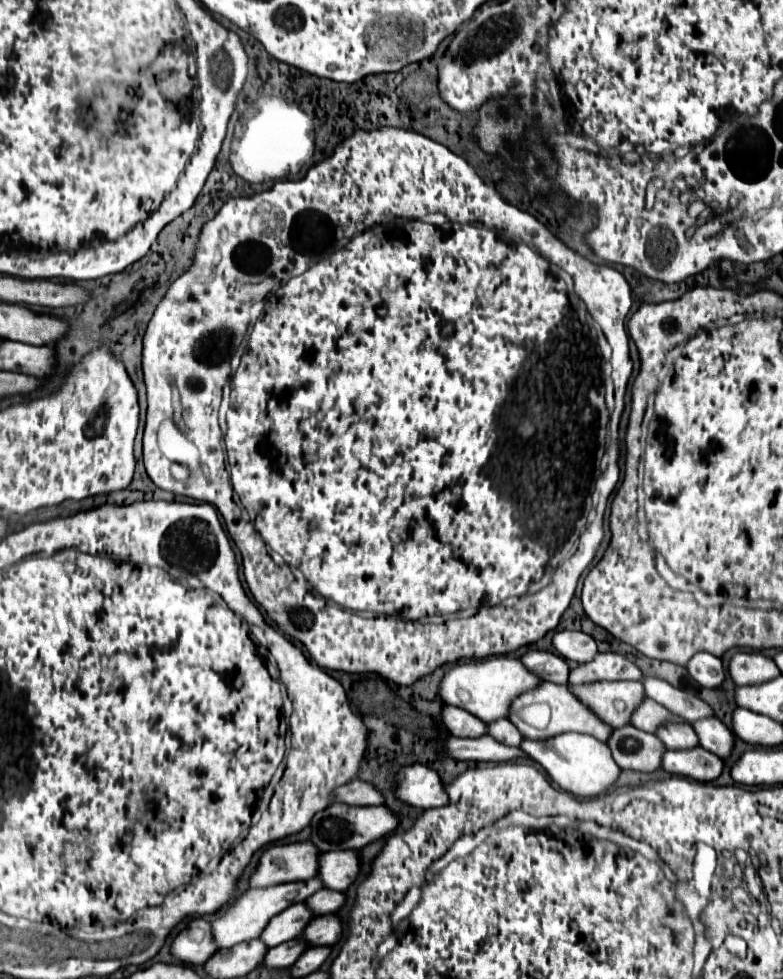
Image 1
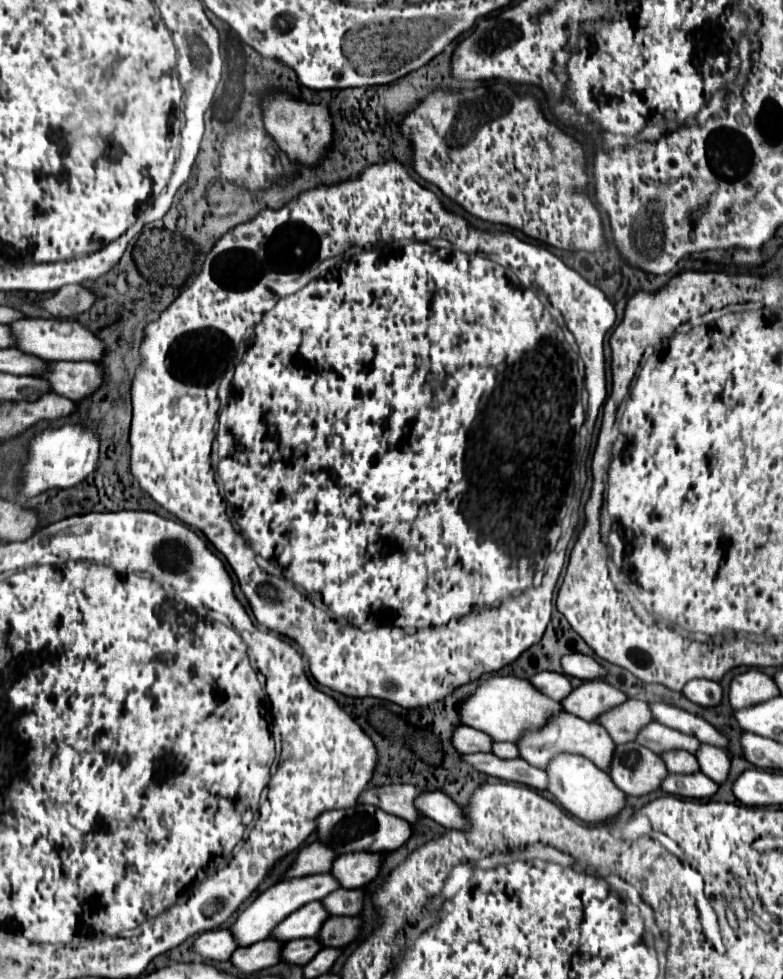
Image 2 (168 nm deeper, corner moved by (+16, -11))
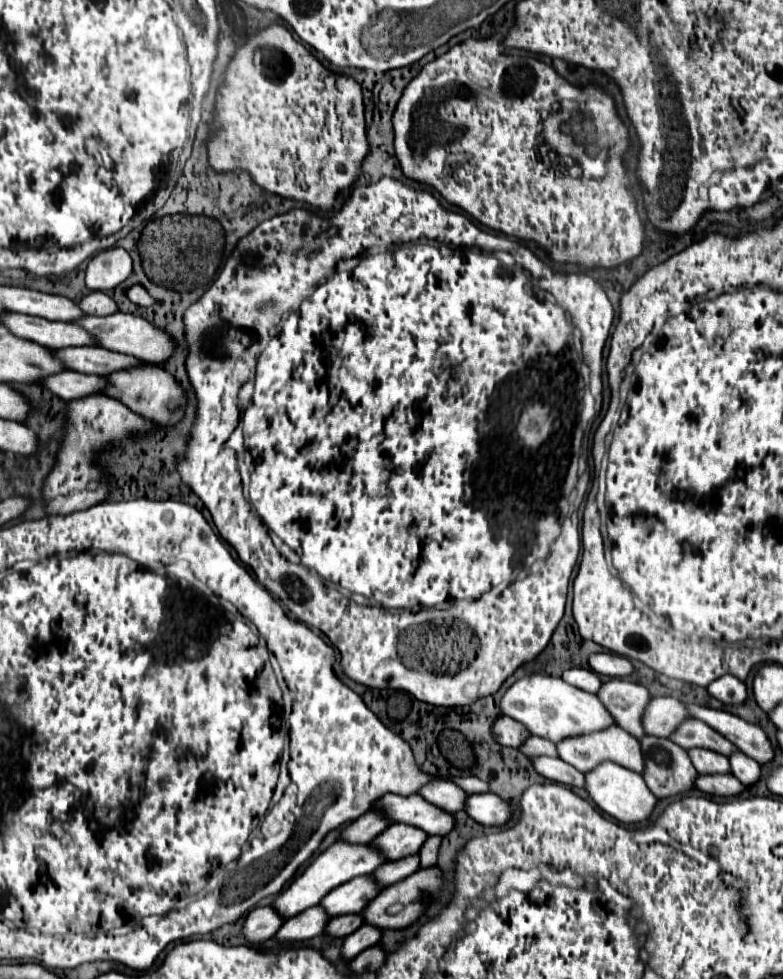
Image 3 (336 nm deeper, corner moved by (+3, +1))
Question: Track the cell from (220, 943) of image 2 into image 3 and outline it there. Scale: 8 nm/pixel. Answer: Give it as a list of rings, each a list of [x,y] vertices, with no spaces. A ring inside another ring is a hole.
[[[257,906],[249,912],[245,924],[243,924],[243,936],[251,944],[265,942],[275,936],[275,932],[283,926],[285,918],[273,908],[273,906]]]

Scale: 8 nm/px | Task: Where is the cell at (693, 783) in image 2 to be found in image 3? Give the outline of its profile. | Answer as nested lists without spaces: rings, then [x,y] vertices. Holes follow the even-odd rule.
[[[733,774],[699,776],[697,778],[697,788],[705,794],[711,794],[711,796],[737,796],[737,794],[747,790]]]

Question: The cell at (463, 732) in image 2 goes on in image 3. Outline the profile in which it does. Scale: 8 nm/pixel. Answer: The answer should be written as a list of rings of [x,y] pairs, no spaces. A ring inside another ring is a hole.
[[[501,716],[497,720],[497,724],[493,726],[493,736],[503,746],[519,748],[529,738],[529,730],[521,722],[517,722],[509,716]]]

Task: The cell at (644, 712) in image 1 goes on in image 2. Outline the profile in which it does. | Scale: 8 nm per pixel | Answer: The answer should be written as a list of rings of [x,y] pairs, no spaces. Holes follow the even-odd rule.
[[[652,720],[650,724],[646,724],[638,736],[636,736],[636,742],[650,748],[652,752],[666,752],[668,748],[682,748],[682,750],[688,750],[688,752],[696,752],[696,746],[700,746],[700,742],[688,734],[682,734],[674,728],[668,728],[656,720]]]

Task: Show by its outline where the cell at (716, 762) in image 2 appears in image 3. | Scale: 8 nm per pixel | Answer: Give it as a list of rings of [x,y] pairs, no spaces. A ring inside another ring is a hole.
[[[735,752],[733,756],[729,756],[729,762],[733,776],[737,776],[745,786],[753,786],[759,782],[761,766],[753,758],[745,756],[743,752]]]

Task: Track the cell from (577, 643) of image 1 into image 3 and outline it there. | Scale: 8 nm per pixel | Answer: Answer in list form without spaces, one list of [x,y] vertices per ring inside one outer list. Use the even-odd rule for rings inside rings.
[[[601,652],[589,656],[589,664],[597,674],[611,676],[611,678],[625,678],[633,672],[633,664],[629,658],[621,658],[613,652]]]

